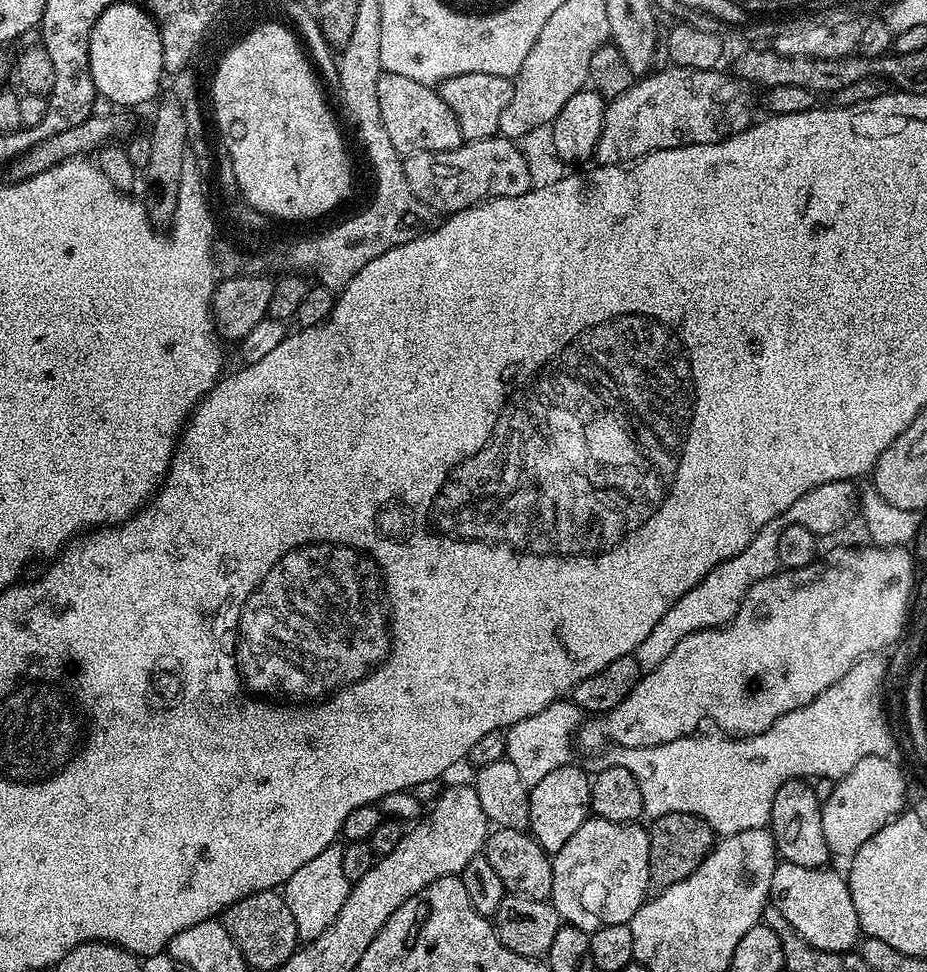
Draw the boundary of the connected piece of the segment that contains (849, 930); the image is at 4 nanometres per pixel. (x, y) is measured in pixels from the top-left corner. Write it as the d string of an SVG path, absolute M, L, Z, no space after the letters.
M777 863L770 882L770 904L810 947L833 954L851 952L862 936L858 910L854 910L854 898L848 889L847 879L830 869L828 866L811 868Z

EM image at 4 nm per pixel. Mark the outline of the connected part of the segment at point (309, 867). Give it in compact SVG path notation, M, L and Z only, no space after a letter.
M332 844L322 854L310 858L306 866L294 870L290 878L282 885L282 895L286 906L290 906L290 914L294 914L294 926L298 926L301 941L316 940L324 930L338 918L338 910L346 902L350 885L342 870L342 847Z

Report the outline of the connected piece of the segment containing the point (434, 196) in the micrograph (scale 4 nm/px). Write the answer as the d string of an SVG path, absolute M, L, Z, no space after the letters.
M497 134L481 140L462 142L449 152L415 152L404 160L406 182L410 182L410 190L414 190L416 197L437 214L461 212L485 200L492 200L495 196L521 196L530 191L534 182L532 168L527 158L520 153L520 147L517 141Z

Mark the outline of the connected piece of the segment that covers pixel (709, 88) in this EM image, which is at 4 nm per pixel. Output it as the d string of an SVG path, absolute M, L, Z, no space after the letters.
M669 66L663 71L653 71L637 79L630 86L630 90L626 90L626 94L611 97L604 109L604 125L598 138L595 163L600 166L627 164L663 148L677 148L687 144L713 144L725 140L727 136L733 136L736 132L745 132L754 122L752 111L756 108L756 100L752 97L753 89L735 75L727 76L720 71Z

